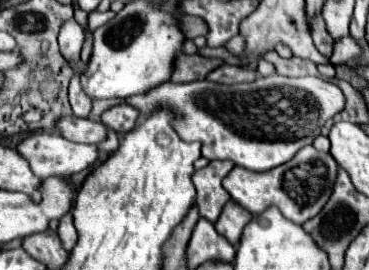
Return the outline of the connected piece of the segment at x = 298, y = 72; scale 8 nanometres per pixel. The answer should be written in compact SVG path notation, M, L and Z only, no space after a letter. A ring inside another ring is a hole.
M265 51L263 55L259 55L261 59L267 59L269 63L275 65L275 71L279 75L285 75L285 77L307 77L307 75L313 75L313 77L319 77L319 71L317 71L317 65L307 61L307 59L299 59L299 57L291 57L291 59L281 59L275 51Z

